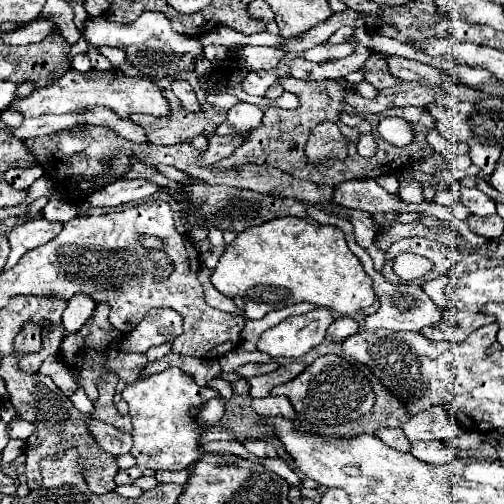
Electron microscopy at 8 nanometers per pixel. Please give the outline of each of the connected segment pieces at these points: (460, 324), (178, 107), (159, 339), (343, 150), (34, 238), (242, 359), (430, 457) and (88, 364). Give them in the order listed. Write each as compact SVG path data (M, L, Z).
M450 308L442 312L442 320L436 326L422 328L420 334L428 340L448 340L448 342L462 342L470 332L478 330L480 326L494 322L492 314L484 312L464 312L458 308Z
M150 78L156 86L160 86L162 96L170 104L170 114L156 118L148 114L132 114L130 120L144 126L146 136L152 144L180 144L190 142L190 138L202 134L204 128L197 128L197 114L184 110L180 100L172 94L170 87L171 78Z
M172 308L150 310L144 320L124 336L124 350L146 352L152 346L172 342L182 332L182 318Z
M320 122L310 130L306 144L306 158L310 164L318 166L324 159L344 160L347 157L348 141L340 134L336 124Z
M32 218L20 226L14 226L12 232L8 234L10 256L4 270L12 268L18 262L18 258L28 250L50 242L56 234L60 234L60 230L62 230L62 222L50 222L46 218Z
M236 348L228 354L224 354L224 358L220 358L220 366L222 366L222 372L236 372L236 368L248 364L248 362L256 362L256 364L266 364L270 362L272 358L268 358L268 354L262 354L262 352L246 352L242 348Z
M440 440L412 442L410 454L416 456L418 460L422 460L422 462L428 462L428 464L444 464L444 462L452 462L454 458L460 456L458 448L452 448L452 446L448 446L446 442L440 442Z
M98 302L98 312L94 312L88 322L80 328L80 332L74 332L74 334L68 334L62 344L60 344L60 350L58 350L58 358L76 372L82 388L86 390L88 398L92 402L96 402L98 398L98 390L96 390L96 378L102 374L102 372L108 372L108 370L114 370L118 372L119 382L116 391L115 404L118 408L118 412L122 416L128 414L128 404L122 400L121 392L126 384L134 382L138 378L138 372L142 372L148 364L148 358L146 354L128 354L120 348L120 342L122 342L122 334L120 330L116 330L110 320L108 320L108 304L106 302Z

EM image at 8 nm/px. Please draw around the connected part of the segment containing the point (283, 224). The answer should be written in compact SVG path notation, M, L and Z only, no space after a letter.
M274 218L244 230L230 246L226 246L226 252L220 256L210 280L224 296L242 296L246 304L246 318L262 318L272 310L298 302L310 302L340 316L352 316L354 312L368 308L376 298L372 278L364 272L360 260L348 250L342 230L338 226L322 226L312 218Z

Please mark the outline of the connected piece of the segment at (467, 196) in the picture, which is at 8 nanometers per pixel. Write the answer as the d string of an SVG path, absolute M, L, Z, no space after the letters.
M458 186L458 190L460 190L460 194L462 194L462 200L460 200L460 202L462 202L474 216L486 218L486 216L496 214L496 202L494 202L490 196L486 196L482 190L478 190L478 188L468 190L468 188L462 188L462 186Z

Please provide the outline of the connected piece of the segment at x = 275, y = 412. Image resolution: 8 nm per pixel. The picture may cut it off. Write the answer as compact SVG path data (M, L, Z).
M266 396L266 398L252 398L252 410L258 416L270 418L270 416L284 416L294 420L292 404L284 396Z

